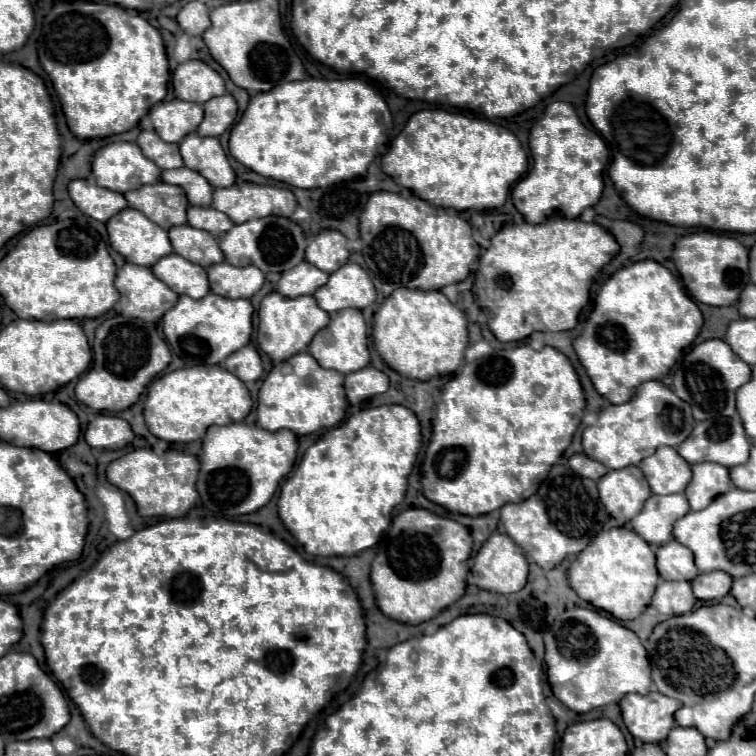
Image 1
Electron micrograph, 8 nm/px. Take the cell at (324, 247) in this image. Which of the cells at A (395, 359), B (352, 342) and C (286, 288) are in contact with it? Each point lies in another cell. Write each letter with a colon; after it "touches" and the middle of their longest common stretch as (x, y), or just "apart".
A: apart
B: apart
C: touches (316, 266)

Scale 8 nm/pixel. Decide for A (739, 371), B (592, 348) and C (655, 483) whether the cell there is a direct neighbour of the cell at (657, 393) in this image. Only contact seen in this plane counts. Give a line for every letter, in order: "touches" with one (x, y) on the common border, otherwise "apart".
A: touches (683, 400)
B: touches (635, 390)
C: touches (654, 452)

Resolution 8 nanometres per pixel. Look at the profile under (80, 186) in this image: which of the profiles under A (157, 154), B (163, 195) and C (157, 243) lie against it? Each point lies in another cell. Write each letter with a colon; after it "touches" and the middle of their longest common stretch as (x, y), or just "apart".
A: apart
B: touches (125, 199)
C: touches (115, 214)

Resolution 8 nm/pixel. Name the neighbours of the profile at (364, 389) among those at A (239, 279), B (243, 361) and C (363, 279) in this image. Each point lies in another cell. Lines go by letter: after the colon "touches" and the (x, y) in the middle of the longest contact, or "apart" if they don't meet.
A: apart
B: apart
C: apart

